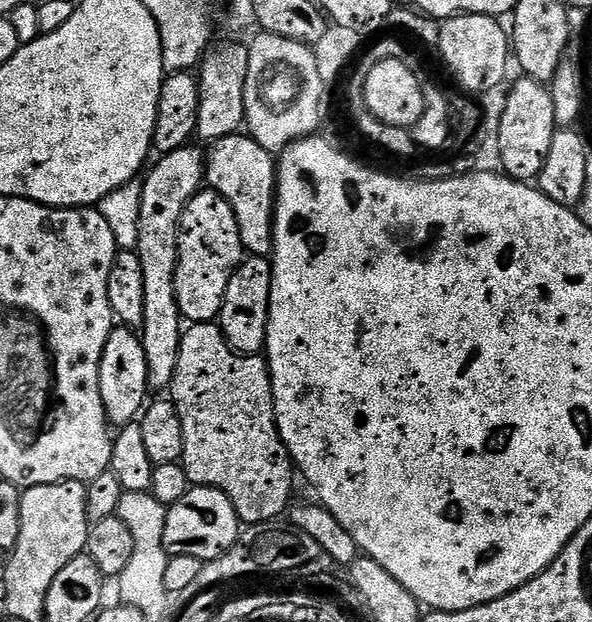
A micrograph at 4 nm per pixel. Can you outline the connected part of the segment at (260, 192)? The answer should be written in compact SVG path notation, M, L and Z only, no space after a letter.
M241 132L214 141L210 148L212 150L205 158L206 185L212 191L221 193L232 206L244 251L250 255L268 257L272 252L275 186L278 180L274 155L250 135Z

